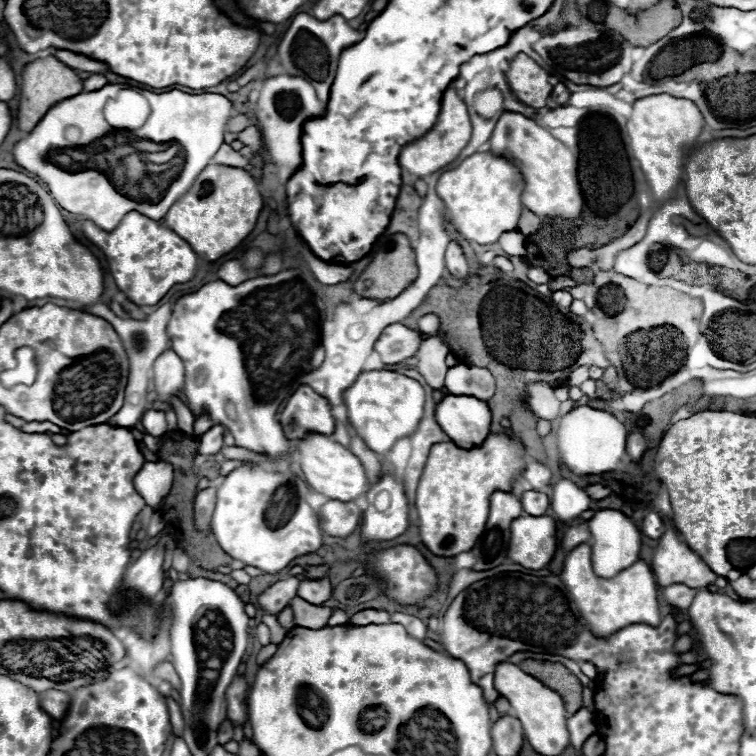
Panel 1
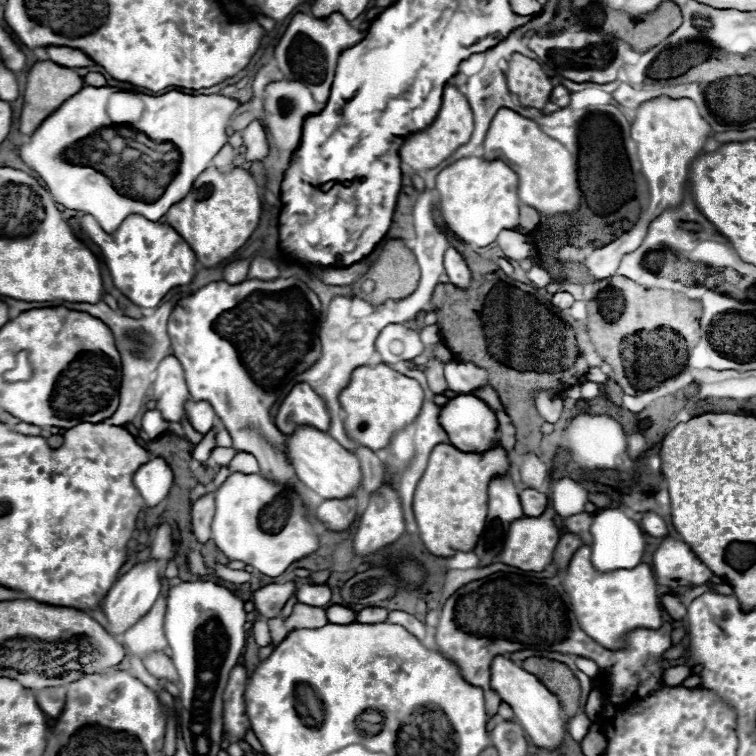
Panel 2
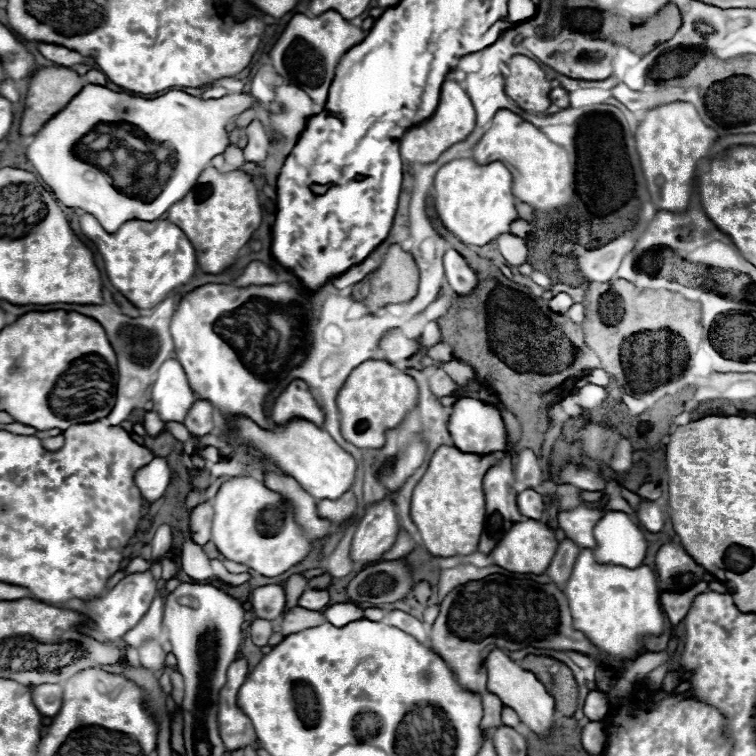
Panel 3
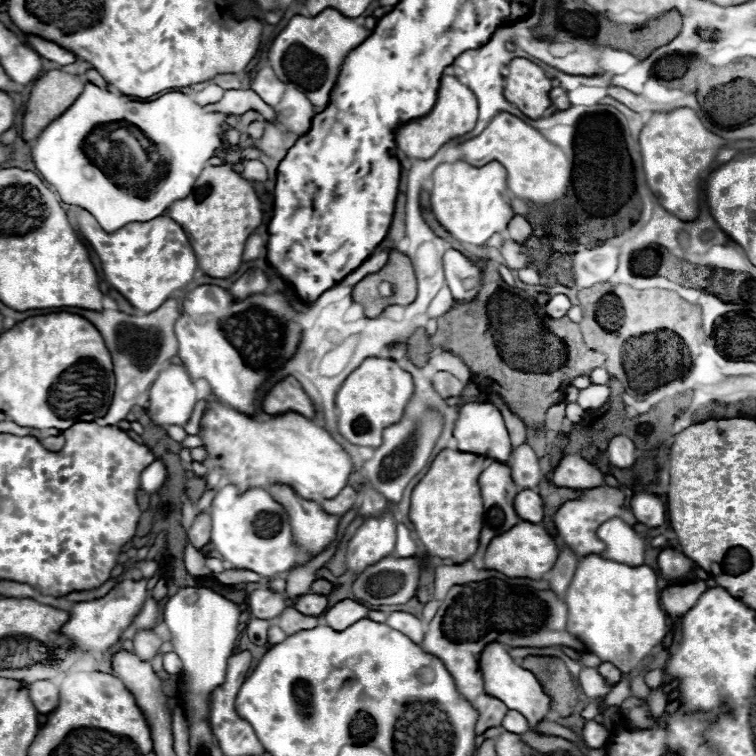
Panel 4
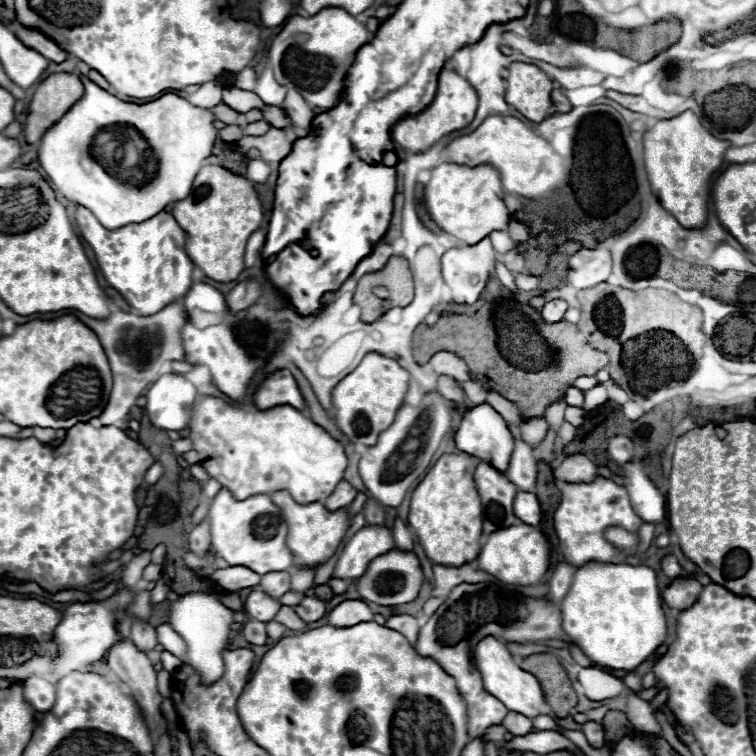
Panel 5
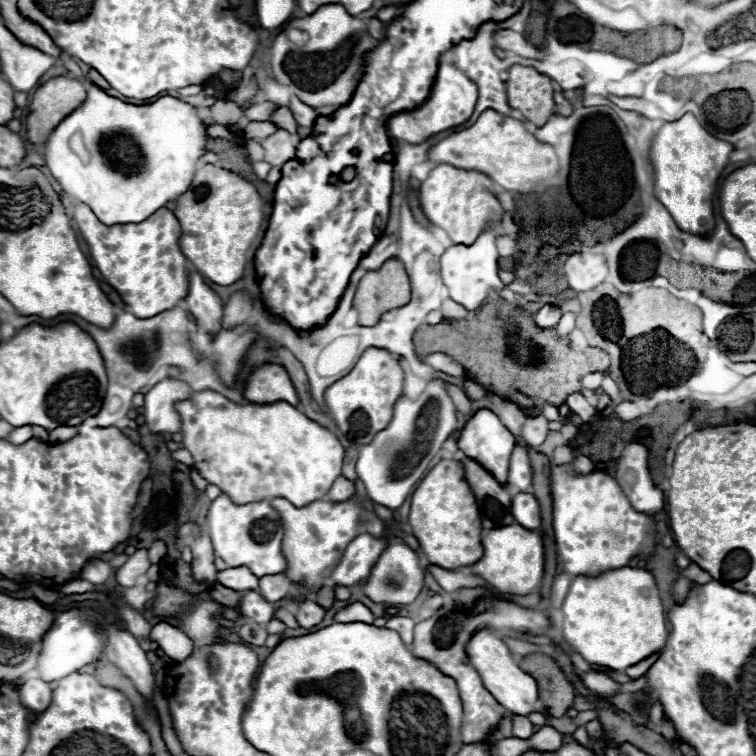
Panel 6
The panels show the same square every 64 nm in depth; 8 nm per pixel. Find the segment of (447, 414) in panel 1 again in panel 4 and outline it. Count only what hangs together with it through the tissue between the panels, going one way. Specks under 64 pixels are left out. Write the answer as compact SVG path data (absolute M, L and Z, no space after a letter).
M468 402L460 408L454 438L460 452L484 454L502 464L506 464L512 454L512 442L502 414L488 402Z

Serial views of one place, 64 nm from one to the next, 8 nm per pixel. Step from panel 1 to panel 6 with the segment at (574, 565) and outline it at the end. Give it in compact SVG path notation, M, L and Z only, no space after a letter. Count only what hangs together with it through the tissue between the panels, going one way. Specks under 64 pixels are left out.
M624 566L598 578L572 578L562 604L562 616L562 636L566 644L586 662L618 672L662 650L668 638L666 616L654 576L642 568Z

